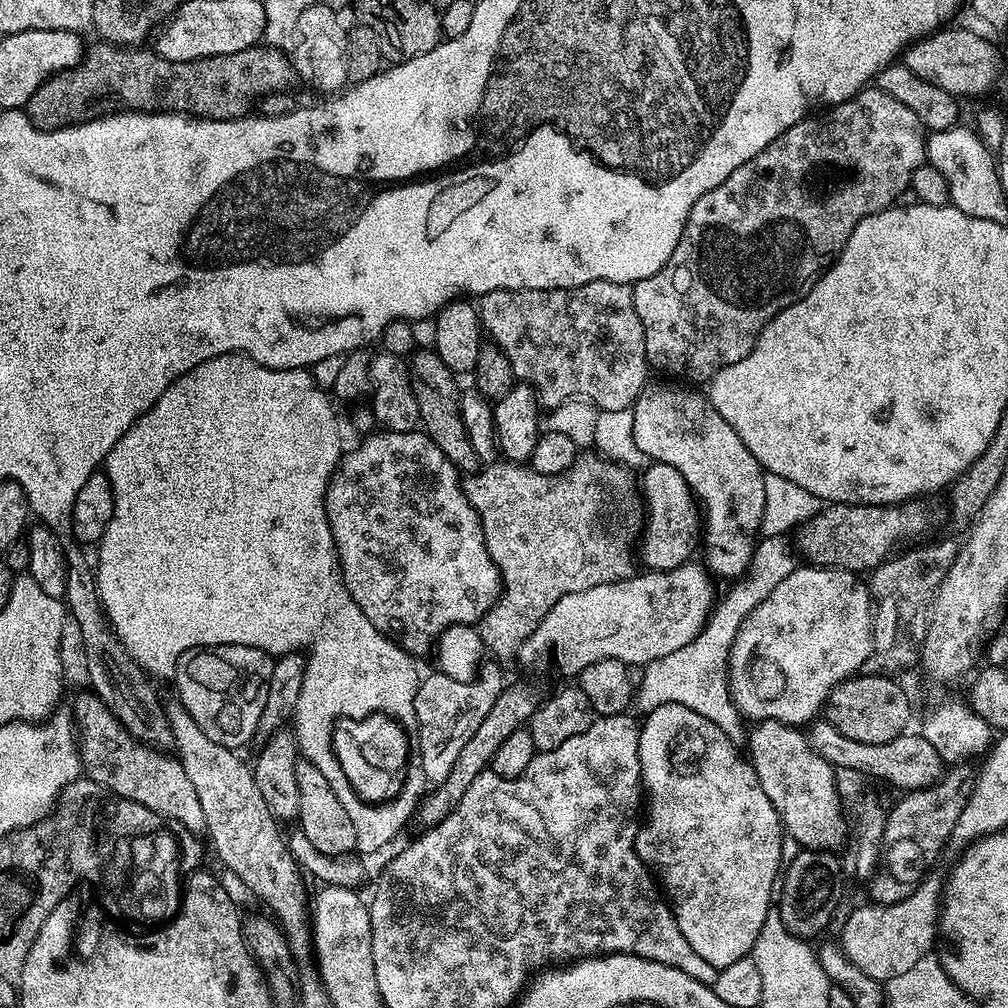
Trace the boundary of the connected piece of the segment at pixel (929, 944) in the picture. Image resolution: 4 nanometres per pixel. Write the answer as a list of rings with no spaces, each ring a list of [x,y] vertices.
[[[925,875],[920,885],[906,898],[893,904],[861,903],[839,929],[839,943],[844,953],[870,978],[887,982],[898,974],[903,974],[924,956],[933,951],[938,940],[940,923],[940,902],[944,890],[941,877]]]

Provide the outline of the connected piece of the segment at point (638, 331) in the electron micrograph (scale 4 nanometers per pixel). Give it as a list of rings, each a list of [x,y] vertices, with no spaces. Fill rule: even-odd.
[[[595,280],[586,282],[577,288],[555,288],[554,290],[494,290],[479,297],[478,311],[480,322],[487,339],[504,352],[506,358],[513,366],[513,374],[517,381],[529,384],[534,389],[540,402],[541,409],[551,410],[568,400],[584,400],[595,405],[599,411],[622,410],[631,408],[635,404],[638,394],[649,379],[650,365],[644,359],[644,331],[642,322],[638,322],[638,310],[634,310],[634,298],[632,297],[631,284],[619,284],[618,282],[606,282]]]

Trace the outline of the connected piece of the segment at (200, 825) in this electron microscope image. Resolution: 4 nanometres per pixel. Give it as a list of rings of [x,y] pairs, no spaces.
[[[85,690],[76,700],[74,707],[74,719],[76,721],[76,731],[78,733],[78,743],[80,746],[80,762],[87,779],[99,784],[101,789],[113,792],[113,797],[130,802],[141,803],[148,807],[156,816],[165,820],[173,820],[173,825],[185,828],[197,834],[205,831],[204,815],[202,814],[202,802],[198,802],[198,790],[187,776],[186,770],[181,766],[175,755],[164,750],[157,750],[144,744],[141,740],[136,740],[124,729],[122,722],[109,710],[91,690]]]

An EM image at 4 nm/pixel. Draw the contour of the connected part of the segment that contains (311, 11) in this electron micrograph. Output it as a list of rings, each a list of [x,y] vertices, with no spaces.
[[[324,5],[310,6],[298,17],[296,37],[290,51],[290,59],[297,77],[300,76],[318,92],[336,94],[348,84],[346,74],[346,24],[339,20],[337,9]]]

